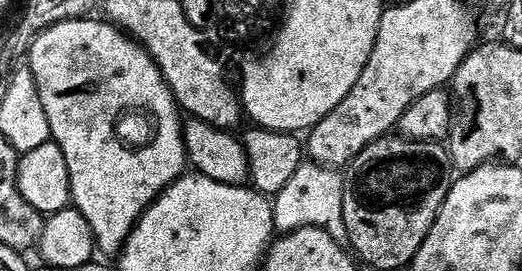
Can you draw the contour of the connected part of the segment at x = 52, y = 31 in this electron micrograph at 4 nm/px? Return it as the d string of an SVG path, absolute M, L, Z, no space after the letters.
M82 16L79 18L68 18L62 22L51 24L46 30L40 30L35 37L29 41L27 47L27 67L33 78L33 86L38 89L39 101L43 104L43 111L47 114L47 124L50 126L49 137L59 144L63 152L63 160L67 160L67 176L69 177L69 197L72 209L81 213L83 220L87 220L89 230L93 233L93 244L98 251L105 254L116 255L125 242L125 238L132 231L140 215L146 206L156 200L166 186L183 174L187 161L182 138L182 119L177 119L179 107L173 98L171 88L163 80L155 60L145 49L137 43L137 39L118 30L112 22L102 20L97 16Z

